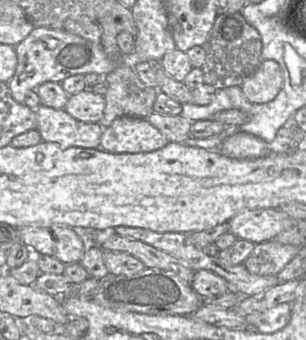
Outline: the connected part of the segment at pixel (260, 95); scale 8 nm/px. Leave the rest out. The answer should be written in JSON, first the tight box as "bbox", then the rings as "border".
{"bbox":[241,60,283,104],"border":[[[263,60],[248,76],[241,89],[246,98],[256,104],[268,103],[276,98],[283,86],[283,72],[274,60]]]}

